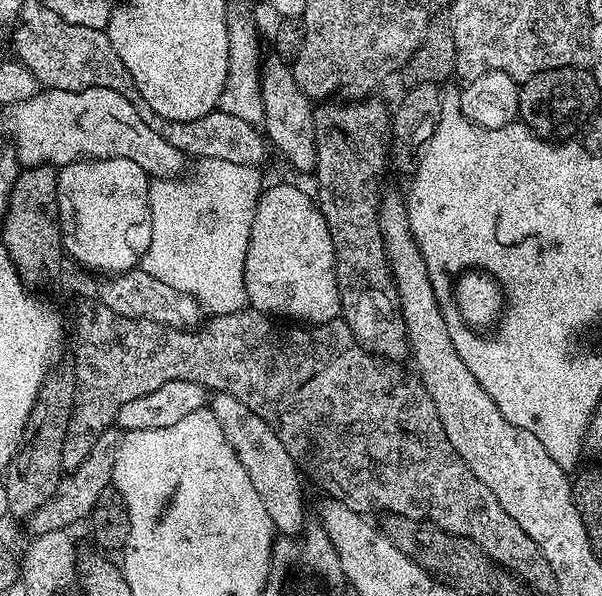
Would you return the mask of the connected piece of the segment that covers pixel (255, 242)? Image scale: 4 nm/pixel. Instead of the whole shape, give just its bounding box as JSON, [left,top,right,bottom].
[244,183,340,325]

